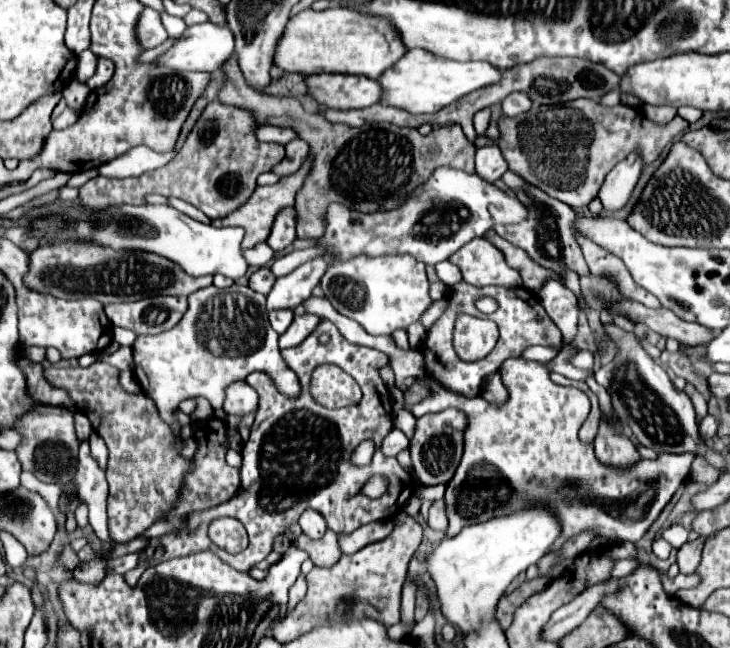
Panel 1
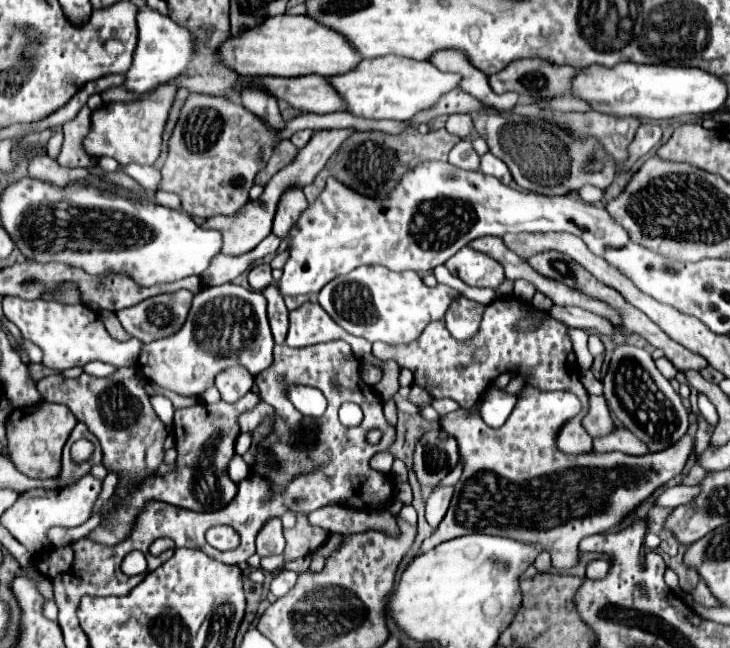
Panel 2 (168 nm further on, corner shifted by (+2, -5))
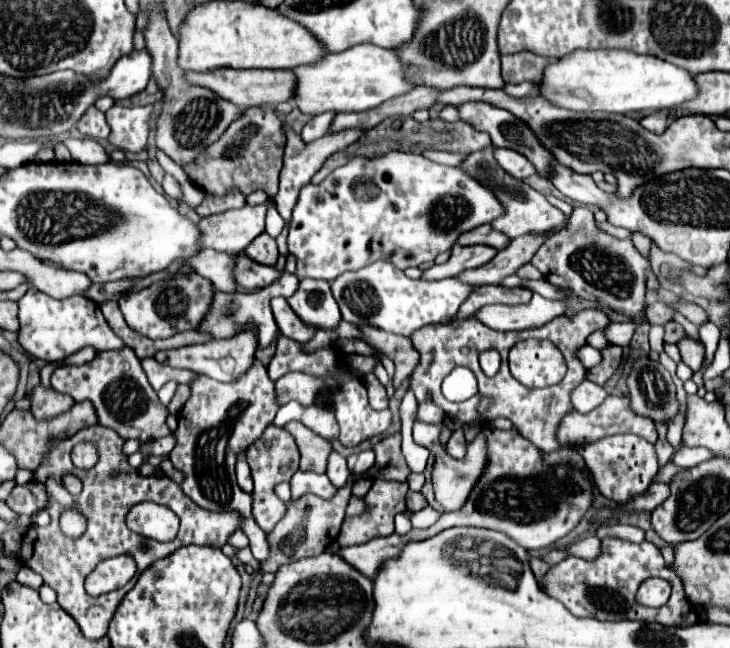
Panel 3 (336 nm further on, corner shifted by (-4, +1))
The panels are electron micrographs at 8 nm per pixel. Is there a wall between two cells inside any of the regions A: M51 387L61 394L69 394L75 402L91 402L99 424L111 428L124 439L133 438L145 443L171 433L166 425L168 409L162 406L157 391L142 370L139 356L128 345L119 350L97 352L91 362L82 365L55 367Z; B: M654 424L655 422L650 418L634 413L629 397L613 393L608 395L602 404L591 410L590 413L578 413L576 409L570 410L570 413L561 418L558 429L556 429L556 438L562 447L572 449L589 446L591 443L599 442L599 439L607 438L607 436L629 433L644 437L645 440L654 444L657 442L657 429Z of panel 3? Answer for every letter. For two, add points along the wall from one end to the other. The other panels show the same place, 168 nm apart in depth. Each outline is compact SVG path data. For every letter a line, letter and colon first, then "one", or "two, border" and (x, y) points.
A: one
B: one

